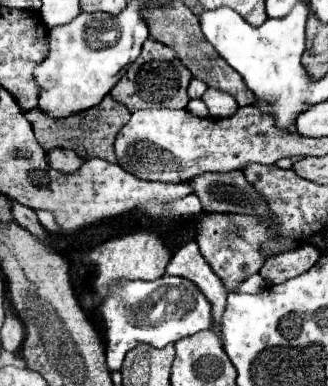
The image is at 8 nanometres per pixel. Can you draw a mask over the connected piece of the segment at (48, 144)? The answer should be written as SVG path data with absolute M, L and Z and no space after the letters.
M106 96L98 106L90 108L86 112L80 112L76 116L70 116L70 118L56 120L56 118L50 118L50 116L42 114L36 108L28 110L24 116L32 124L36 140L44 148L44 152L50 152L50 150L56 150L56 148L70 148L70 150L74 150L84 160L102 158L102 160L114 162L114 164L116 164L116 154L114 154L116 134L130 120L128 108L122 106L122 104L118 104L112 96Z

